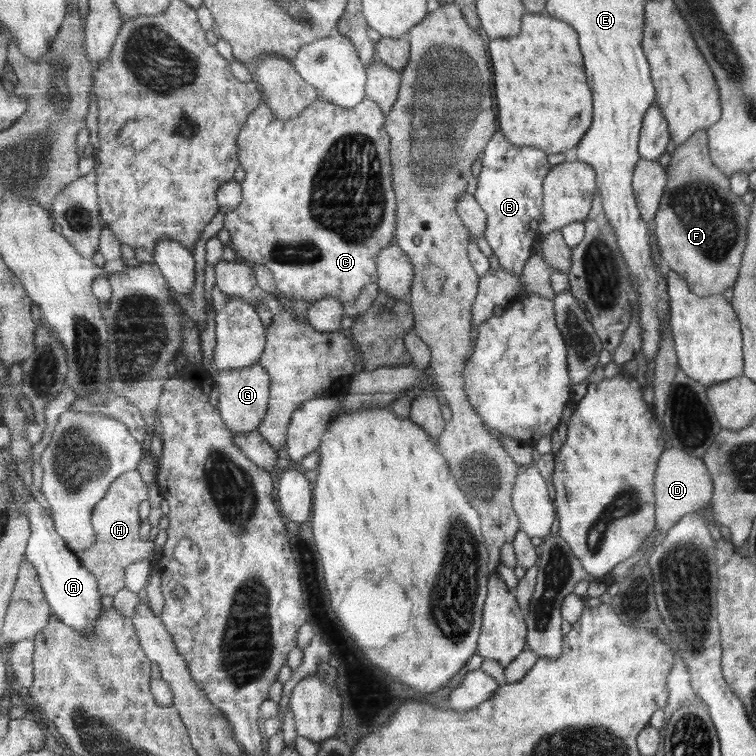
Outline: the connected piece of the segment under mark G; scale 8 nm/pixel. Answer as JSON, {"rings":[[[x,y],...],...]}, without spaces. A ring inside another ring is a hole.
{"rings":[[[259,362],[245,369],[215,369],[210,372],[214,385],[220,392],[218,407],[226,425],[235,433],[258,430],[270,405],[272,381],[267,369]]]}

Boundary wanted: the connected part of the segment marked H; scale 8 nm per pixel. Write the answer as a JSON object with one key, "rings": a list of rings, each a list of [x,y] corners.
{"rings":[[[139,470],[123,473],[107,491],[105,498],[95,507],[92,523],[98,534],[98,541],[86,552],[77,554],[82,565],[90,570],[99,583],[101,595],[114,597],[126,586],[126,568],[140,560],[153,560],[158,555],[153,541],[142,538],[140,506],[149,498],[149,488],[141,478]]]}

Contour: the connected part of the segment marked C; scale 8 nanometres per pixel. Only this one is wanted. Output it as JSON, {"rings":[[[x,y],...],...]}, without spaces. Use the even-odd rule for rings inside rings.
{"rings":[[[263,96],[261,105],[254,110],[247,123],[243,125],[242,132],[238,138],[240,165],[247,170],[247,178],[242,183],[243,202],[232,212],[226,215],[225,228],[231,236],[230,244],[239,254],[240,260],[247,264],[263,265],[276,278],[278,290],[287,299],[304,300],[309,303],[321,300],[325,297],[333,297],[343,302],[353,302],[359,298],[362,288],[367,284],[378,282],[378,256],[380,252],[391,246],[396,240],[397,232],[397,196],[393,190],[393,172],[391,168],[391,156],[389,156],[389,146],[391,139],[386,129],[386,115],[378,102],[365,97],[359,106],[345,108],[333,102],[323,99],[317,100],[301,116],[289,122],[280,121],[275,118],[275,114]],[[357,186],[361,188],[361,204],[357,202]]]}

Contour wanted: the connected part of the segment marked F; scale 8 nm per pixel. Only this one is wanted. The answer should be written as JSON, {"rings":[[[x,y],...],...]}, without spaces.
{"rings":[[[697,129],[689,138],[686,138],[682,143],[676,145],[673,152],[670,154],[668,165],[664,168],[666,174],[666,185],[663,194],[658,202],[657,210],[654,214],[654,238],[655,244],[659,249],[660,260],[664,269],[671,269],[676,272],[686,282],[687,288],[696,295],[709,296],[712,294],[722,294],[727,288],[731,288],[732,284],[738,275],[738,268],[742,252],[745,246],[747,234],[747,219],[750,213],[749,207],[745,205],[740,197],[736,197],[730,189],[728,178],[710,161],[707,148],[707,139],[705,136],[706,129]]]}

